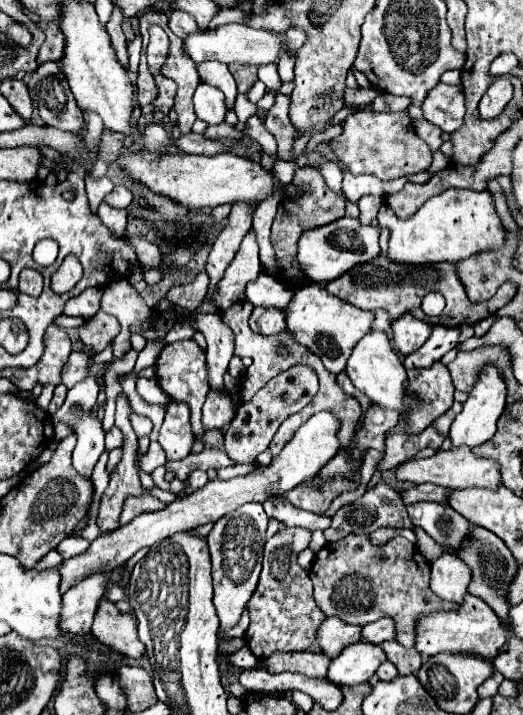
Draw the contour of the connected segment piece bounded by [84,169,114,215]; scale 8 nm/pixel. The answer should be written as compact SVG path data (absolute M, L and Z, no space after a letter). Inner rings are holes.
M91 169L87 171L84 182L90 210L94 215L97 215L97 209L103 201L103 197L105 197L110 190L113 190L114 185L106 175L100 177L100 180L92 180L92 178L90 178L91 171Z

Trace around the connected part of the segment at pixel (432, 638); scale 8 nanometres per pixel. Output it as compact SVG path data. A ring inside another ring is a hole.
M468 594L464 598L464 606L460 606L454 612L444 612L444 614L432 614L428 618L418 618L416 624L416 650L420 654L440 654L440 652L472 652L478 654L482 658L496 658L500 648L506 644L506 632L504 626L500 626L502 622L498 620L498 616L494 614L494 610L482 602L480 598Z

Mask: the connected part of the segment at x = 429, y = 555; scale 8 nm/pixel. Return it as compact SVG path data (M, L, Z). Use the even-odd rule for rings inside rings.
M414 528L414 532L416 534L420 534L417 543L418 552L420 552L420 554L422 554L422 556L424 556L429 563L437 560L442 555L443 548L421 528Z

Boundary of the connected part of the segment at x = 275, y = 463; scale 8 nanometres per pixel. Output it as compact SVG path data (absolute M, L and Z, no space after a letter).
M318 412L294 434L294 438L284 446L280 456L276 456L270 462L270 466L256 468L252 474L232 478L232 480L210 480L204 488L192 492L190 496L186 496L182 500L168 504L162 510L144 512L144 514L136 516L130 524L120 526L112 532L100 534L84 554L62 562L60 592L66 592L68 588L72 588L80 580L84 580L88 574L108 572L108 570L114 570L114 568L126 564L126 560L132 558L144 546L162 542L176 532L184 532L184 530L192 530L192 528L208 524L208 522L216 522L222 516L238 510L240 506L244 506L248 502L266 502L270 496L280 494L280 490L292 490L300 482L310 480L316 472L322 470L322 466L326 466L338 454L338 448L340 448L338 438L336 438L338 428L340 428L340 422L336 422L336 418L332 414Z

